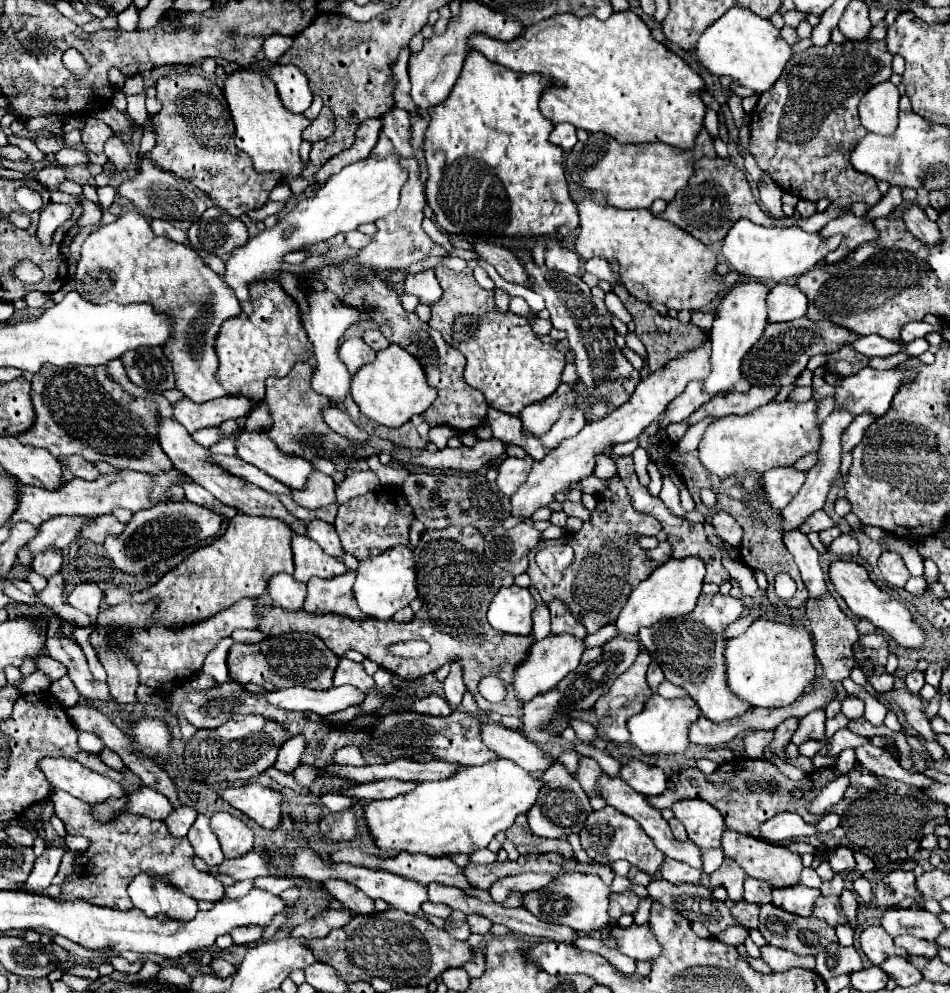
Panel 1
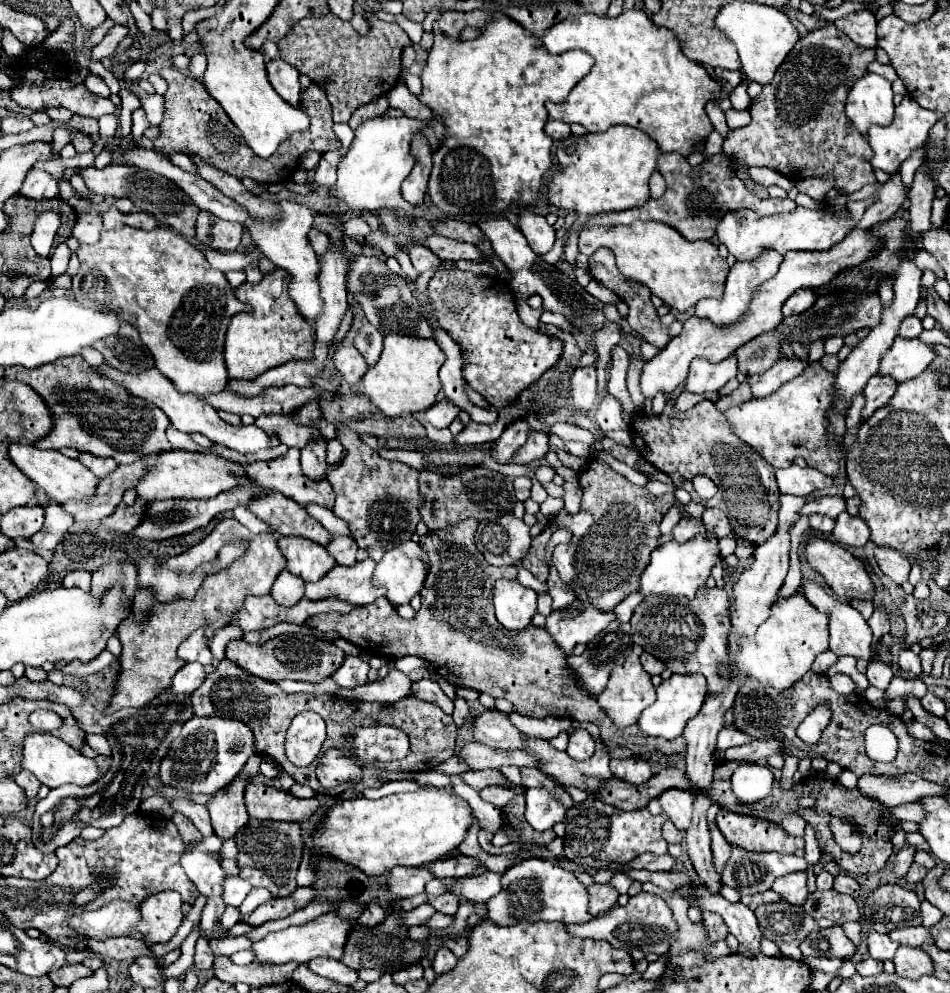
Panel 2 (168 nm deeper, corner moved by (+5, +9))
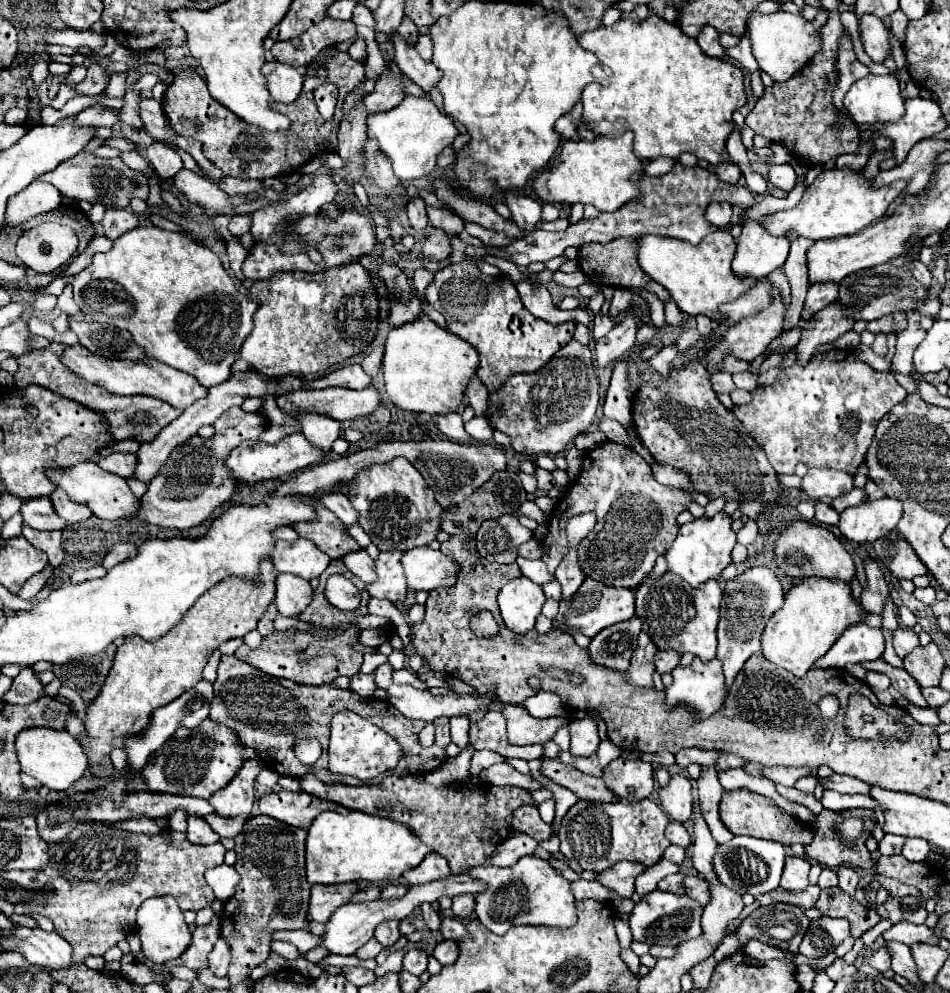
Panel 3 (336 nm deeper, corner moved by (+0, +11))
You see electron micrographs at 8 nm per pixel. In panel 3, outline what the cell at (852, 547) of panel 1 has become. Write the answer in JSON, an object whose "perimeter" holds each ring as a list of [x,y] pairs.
{"perimeter":[[[883,497],[877,501],[849,507],[841,513],[839,529],[855,543],[873,543],[893,531],[903,515],[903,505],[895,497]]]}

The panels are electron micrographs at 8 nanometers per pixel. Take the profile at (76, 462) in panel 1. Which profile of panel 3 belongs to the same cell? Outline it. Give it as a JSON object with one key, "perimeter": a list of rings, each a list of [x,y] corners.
{"perimeter":[[[111,453],[107,457],[101,457],[97,465],[109,473],[117,473],[125,479],[135,477],[135,467],[137,467],[137,455],[135,453]]]}

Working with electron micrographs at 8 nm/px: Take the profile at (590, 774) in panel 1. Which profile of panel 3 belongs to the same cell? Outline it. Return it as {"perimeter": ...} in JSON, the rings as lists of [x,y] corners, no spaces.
{"perimeter":[[[593,717],[573,719],[569,723],[569,735],[571,735],[571,755],[575,757],[589,757],[599,747],[599,735],[597,735],[597,721]]]}

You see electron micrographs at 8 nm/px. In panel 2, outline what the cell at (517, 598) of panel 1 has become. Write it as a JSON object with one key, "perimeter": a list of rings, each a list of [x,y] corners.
{"perimeter":[[[498,579],[494,583],[494,607],[496,619],[506,627],[520,631],[530,625],[532,615],[536,613],[536,597],[534,589],[522,587],[516,579]]]}

